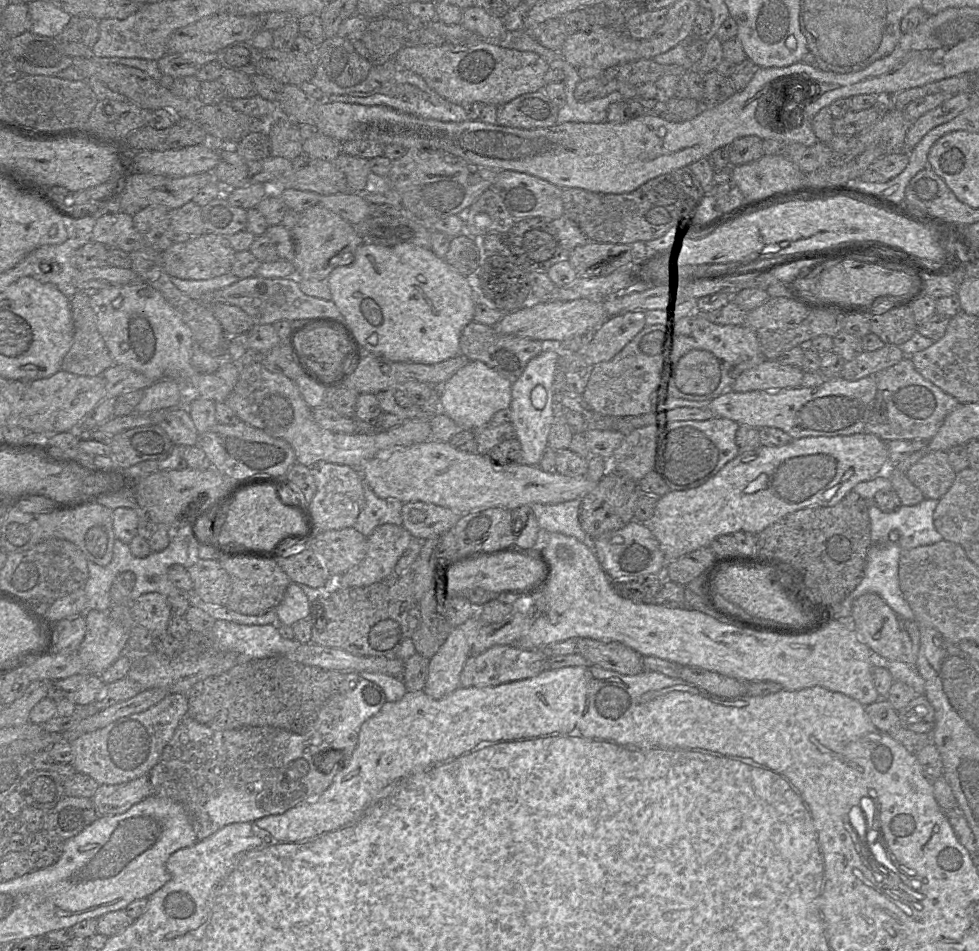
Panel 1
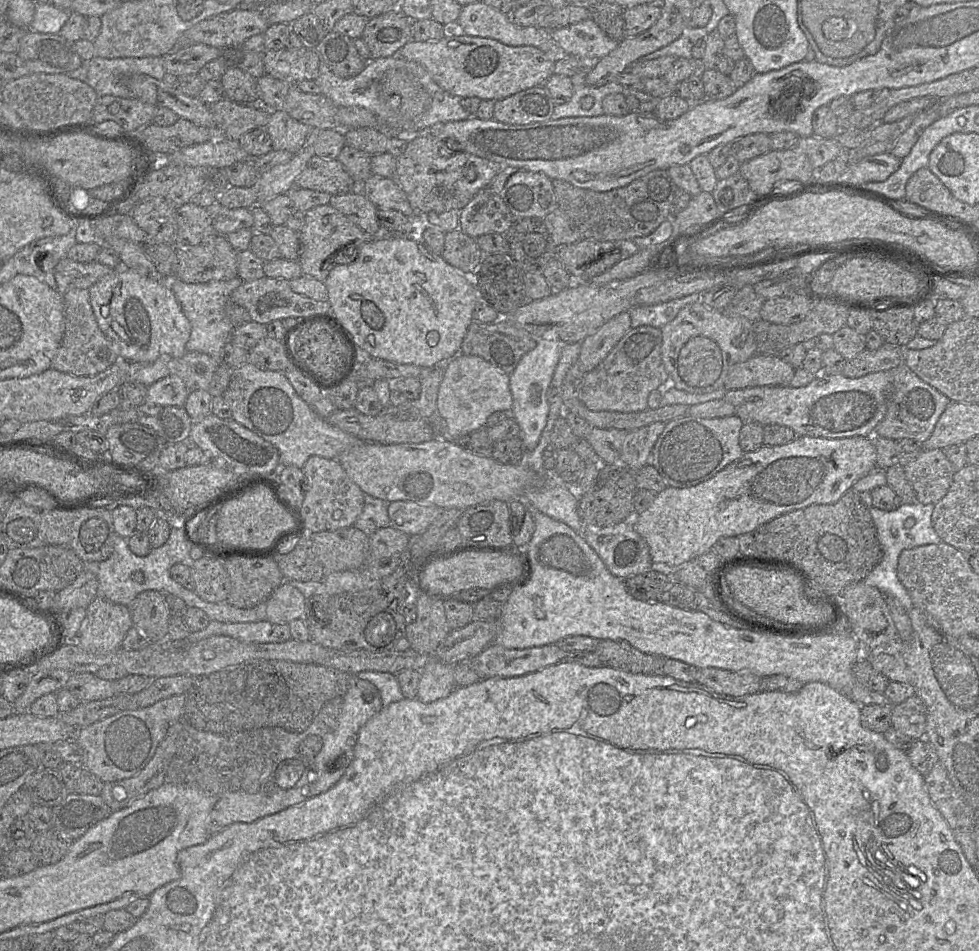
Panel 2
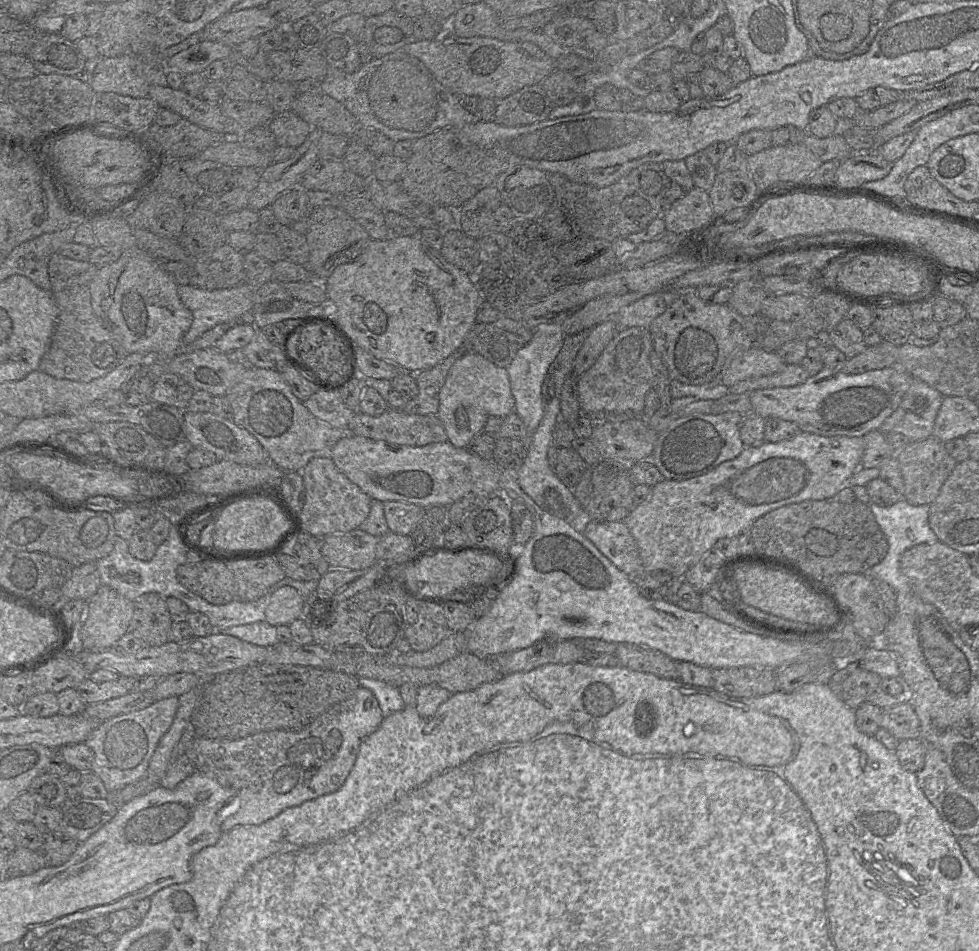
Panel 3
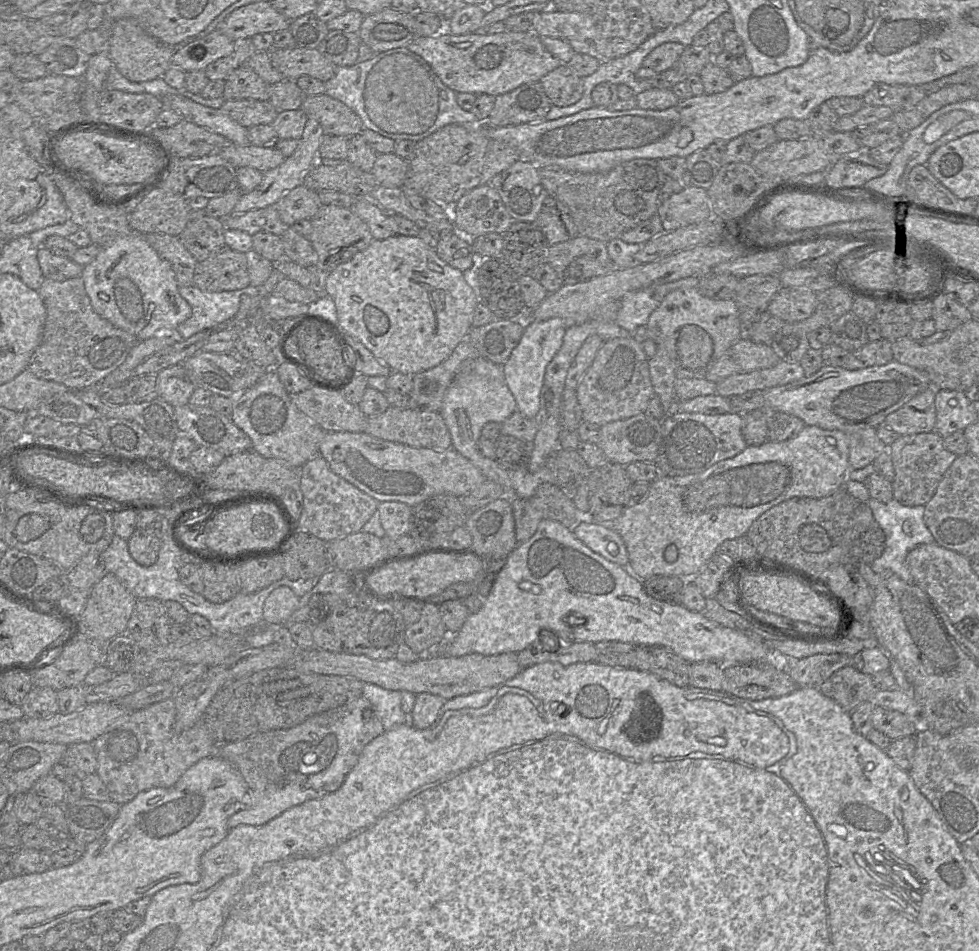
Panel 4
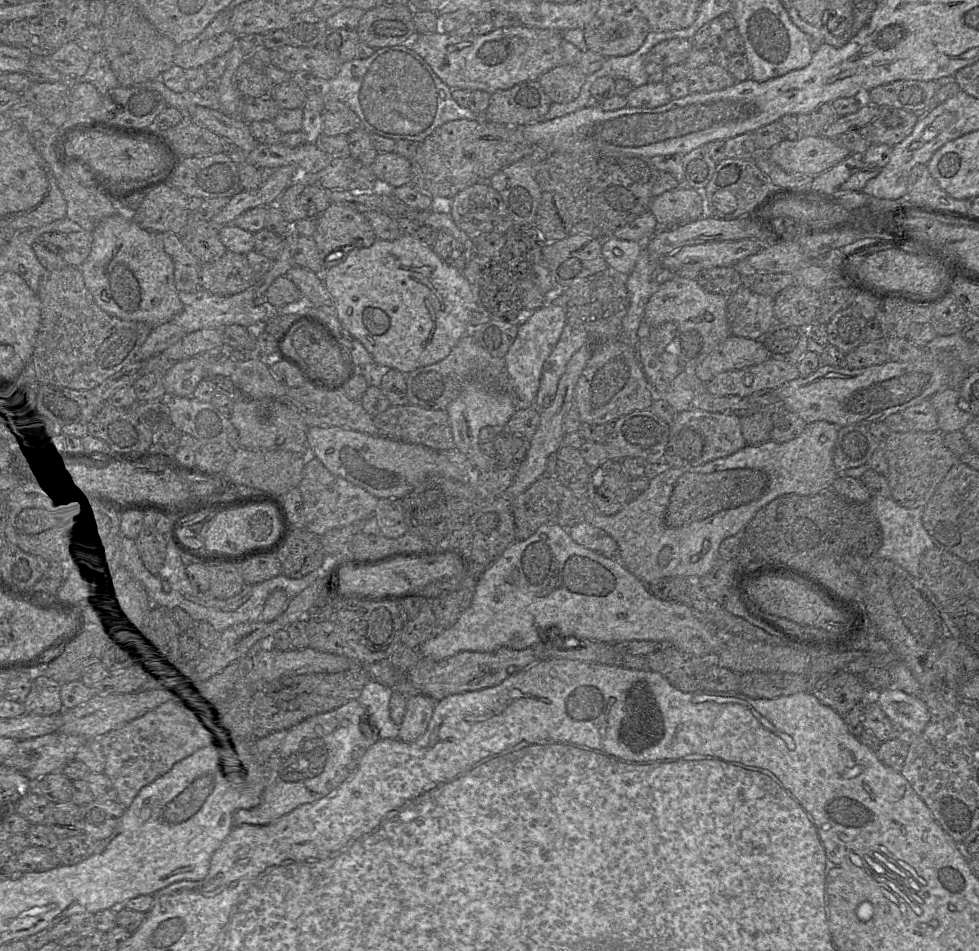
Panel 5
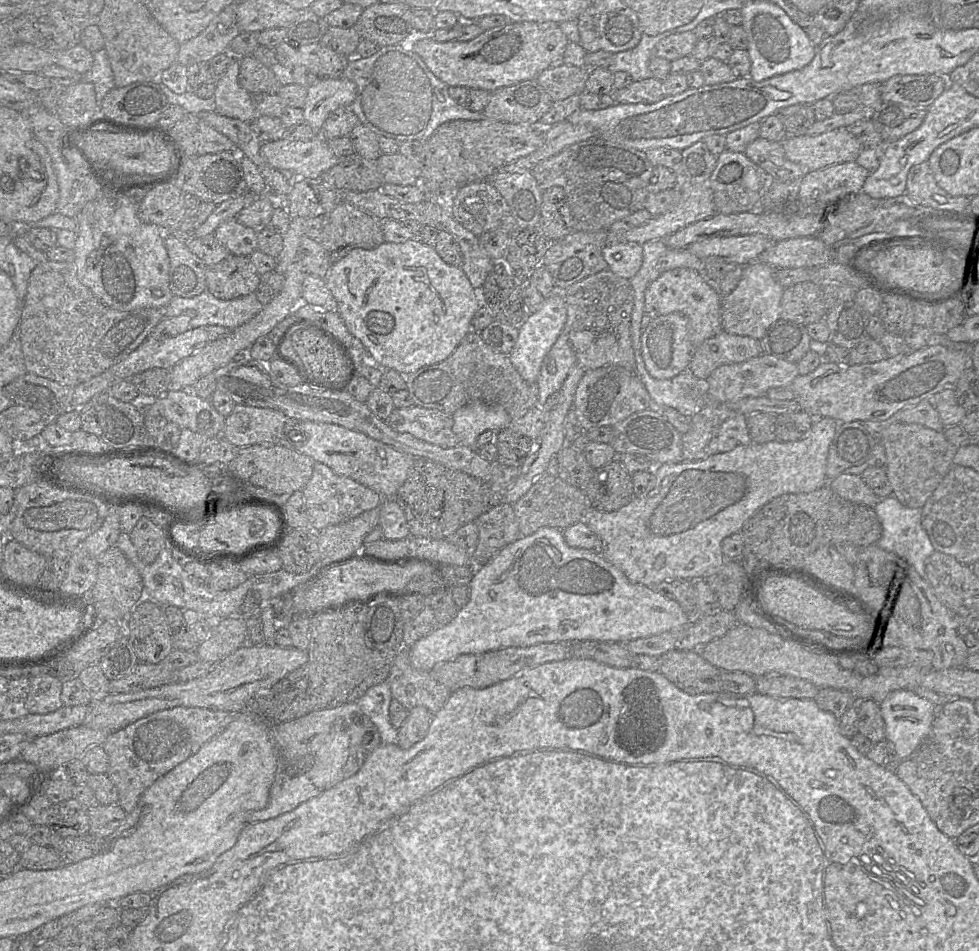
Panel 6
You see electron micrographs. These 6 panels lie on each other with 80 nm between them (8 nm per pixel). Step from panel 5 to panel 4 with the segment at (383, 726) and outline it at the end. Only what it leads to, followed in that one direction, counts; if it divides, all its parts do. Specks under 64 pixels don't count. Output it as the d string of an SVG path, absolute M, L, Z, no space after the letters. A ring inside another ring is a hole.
M364 683L361 696L373 705L385 730L409 723L409 715L401 709L401 691L385 689L373 683Z

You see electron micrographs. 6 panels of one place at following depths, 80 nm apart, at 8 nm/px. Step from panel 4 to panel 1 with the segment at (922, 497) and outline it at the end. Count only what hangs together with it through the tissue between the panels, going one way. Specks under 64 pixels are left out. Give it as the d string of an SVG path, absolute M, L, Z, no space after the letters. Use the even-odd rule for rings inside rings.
M945 451L927 453L906 472L909 481L922 492L925 499L935 500L948 492L956 474Z

